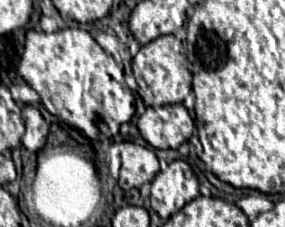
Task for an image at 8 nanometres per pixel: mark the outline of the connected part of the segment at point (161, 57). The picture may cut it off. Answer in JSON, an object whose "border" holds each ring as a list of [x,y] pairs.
{"border":[[[162,35],[146,45],[142,45],[142,55],[146,57],[148,65],[148,77],[146,83],[152,89],[152,105],[170,105],[170,103],[182,103],[184,97],[192,91],[192,73],[188,71],[189,61],[180,39],[174,35]]]}

